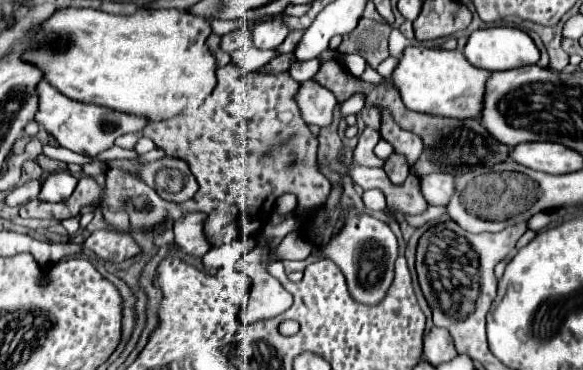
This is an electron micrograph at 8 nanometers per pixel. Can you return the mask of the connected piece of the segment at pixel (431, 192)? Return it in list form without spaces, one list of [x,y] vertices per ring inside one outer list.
[[[451,174],[423,176],[421,190],[431,206],[447,206],[451,200],[451,192],[455,192],[455,178]]]

